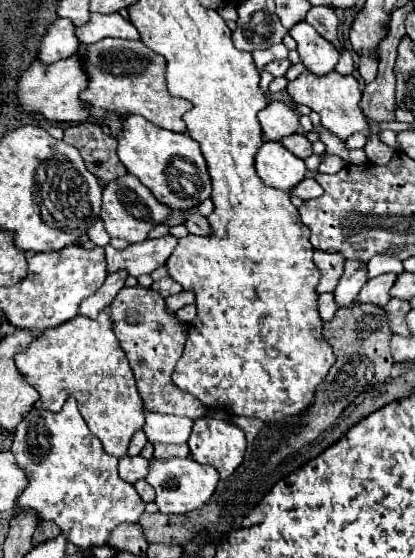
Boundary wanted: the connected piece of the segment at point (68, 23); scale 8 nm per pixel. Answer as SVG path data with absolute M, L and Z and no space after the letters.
M58 18L46 32L40 44L40 60L42 62L58 62L72 56L78 50L76 26L70 18Z

